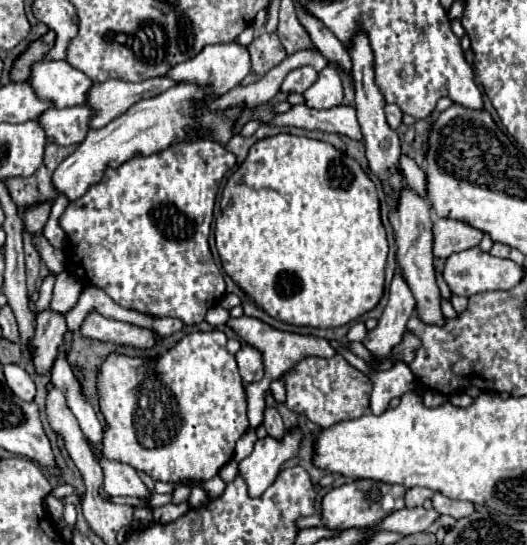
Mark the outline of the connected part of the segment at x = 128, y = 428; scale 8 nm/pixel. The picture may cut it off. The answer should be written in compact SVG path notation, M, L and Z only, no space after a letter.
M221 330L185 334L171 350L159 356L123 356L111 352L97 372L99 410L105 416L101 456L125 462L159 482L183 478L209 480L233 458L235 442L249 428L245 388L235 356L225 348L227 336Z

